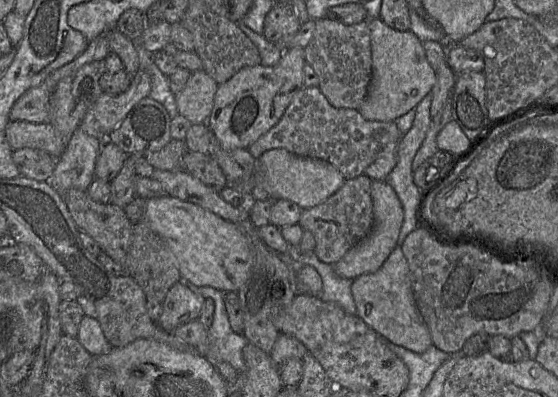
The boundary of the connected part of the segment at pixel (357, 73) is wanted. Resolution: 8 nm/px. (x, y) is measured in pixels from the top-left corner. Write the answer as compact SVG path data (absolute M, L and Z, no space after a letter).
M326 17L316 20L314 35L304 48L305 60L319 78L318 88L335 108L358 110L372 78L370 29L367 19L347 25Z

